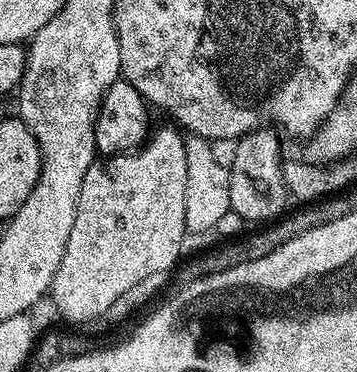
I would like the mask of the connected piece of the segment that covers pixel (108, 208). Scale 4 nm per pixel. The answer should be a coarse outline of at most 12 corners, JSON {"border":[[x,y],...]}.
{"border":[[185,137],[100,156],[49,296],[95,321],[180,260]]}

